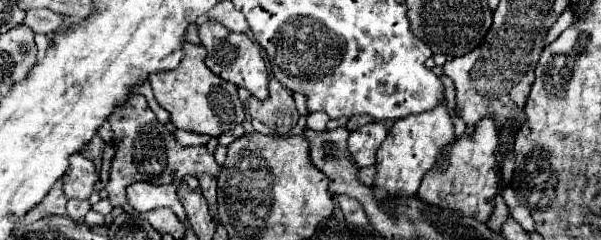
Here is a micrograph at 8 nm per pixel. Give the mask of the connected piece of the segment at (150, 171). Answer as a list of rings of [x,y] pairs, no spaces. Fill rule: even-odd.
[[[134,94],[128,96],[120,108],[108,118],[112,132],[114,132],[114,144],[116,144],[116,156],[112,160],[110,168],[110,180],[106,184],[108,200],[116,208],[128,210],[126,204],[126,186],[132,182],[144,180],[152,184],[170,184],[172,180],[182,180],[184,176],[198,176],[202,172],[210,176],[218,176],[218,164],[214,156],[206,150],[206,146],[180,146],[174,138],[174,134],[158,122],[154,112],[148,108],[148,102],[144,96]]]

